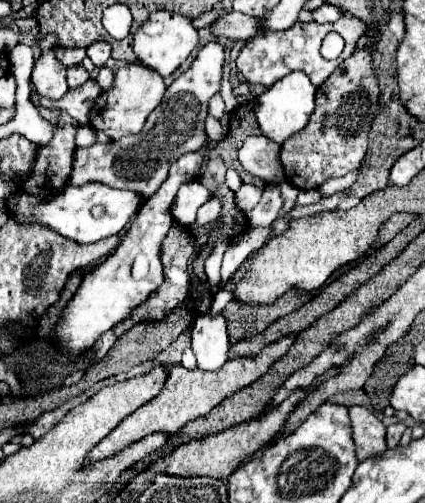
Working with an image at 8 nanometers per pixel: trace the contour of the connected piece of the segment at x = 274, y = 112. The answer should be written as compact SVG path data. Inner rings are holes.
M295 71L283 79L279 79L273 87L269 87L265 93L261 93L257 97L255 117L257 117L257 123L263 131L263 135L281 145L283 141L287 141L291 135L295 135L297 131L301 131L307 125L307 121L313 113L313 107L315 107L315 85L309 81L309 77L305 73Z

